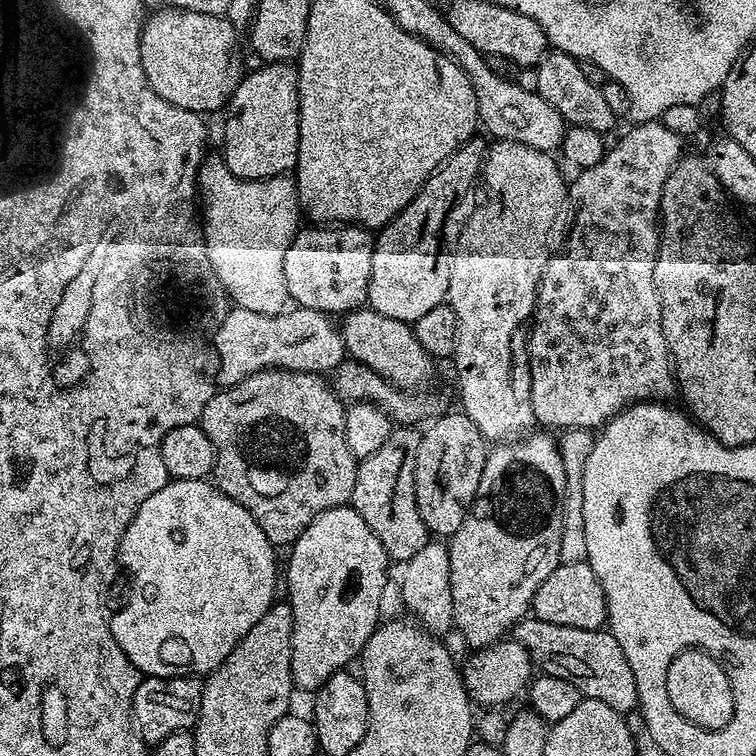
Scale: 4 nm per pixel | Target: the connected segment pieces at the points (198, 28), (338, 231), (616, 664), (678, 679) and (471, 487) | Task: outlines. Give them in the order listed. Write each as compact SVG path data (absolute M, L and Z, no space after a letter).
M172 7L151 13L140 31L140 65L154 94L187 112L209 114L227 109L228 99L242 79L236 61L236 30L229 20L225 15Z
M304 226L286 250L286 290L293 305L347 314L368 303L374 236L359 226Z
M525 618L516 625L514 638L530 654L533 665L543 675L566 678L574 682L581 697L598 702L606 702L621 714L635 713L638 708L638 686L634 686L634 670L607 630L578 630L574 626L554 626L554 622L542 622L535 618Z
M687 648L670 662L670 670L666 670L666 694L670 694L670 706L674 706L682 718L711 732L720 732L734 714L736 699L730 678L726 678L726 670L722 670L709 652L702 652L699 648Z
M455 411L438 417L428 429L425 427L421 431L414 470L418 514L422 522L426 522L429 533L436 538L450 538L468 517L490 451L489 441L484 439L478 426L470 422L464 411Z

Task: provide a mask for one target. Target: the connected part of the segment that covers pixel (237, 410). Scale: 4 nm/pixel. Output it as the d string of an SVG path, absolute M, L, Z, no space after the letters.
M281 368L256 372L253 376L247 376L245 380L239 380L237 384L221 387L212 395L210 402L206 402L206 410L202 410L198 423L200 429L206 434L206 438L210 438L210 442L214 442L216 451L216 464L212 467L214 483L223 496L228 496L234 502L238 502L238 506L242 506L256 519L258 526L262 526L262 534L266 534L266 538L273 546L281 546L280 544L291 546L302 534L302 530L306 530L306 526L310 526L310 522L314 522L314 518L318 514L331 508L343 508L351 501L358 461L350 450L350 446L346 446L345 411L345 401L332 391L331 383L323 375L315 372L291 372Z

